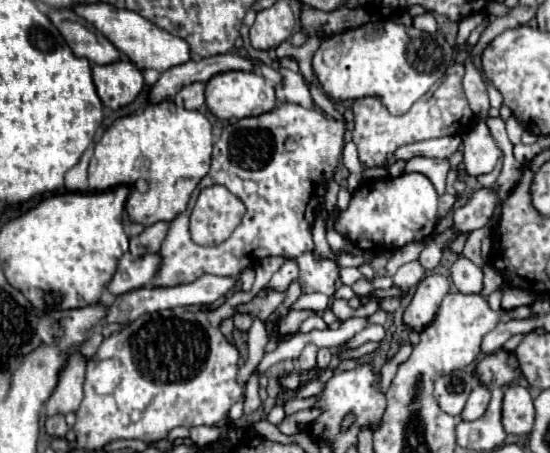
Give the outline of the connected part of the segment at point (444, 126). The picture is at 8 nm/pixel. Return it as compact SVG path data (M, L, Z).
M453 64L447 68L445 78L433 88L431 94L419 98L409 112L401 116L389 114L389 110L383 106L379 98L367 96L359 98L353 104L355 114L355 128L353 128L353 142L359 150L359 160L363 166L385 166L393 152L399 146L429 140L429 138L441 138L441 136L463 136L469 132L469 122L473 120L473 112L467 104L461 80L463 80L463 66Z

